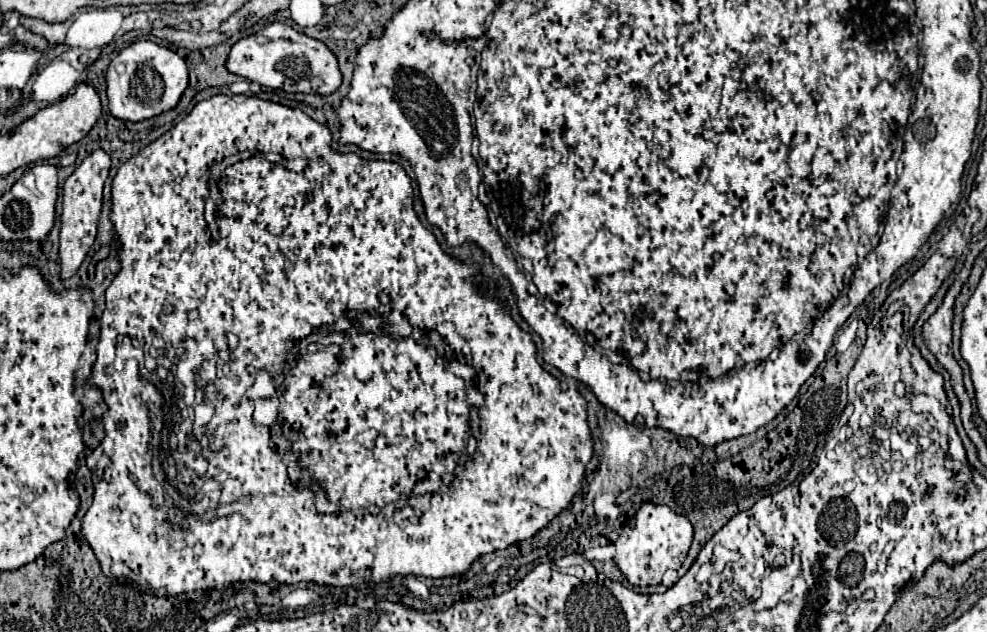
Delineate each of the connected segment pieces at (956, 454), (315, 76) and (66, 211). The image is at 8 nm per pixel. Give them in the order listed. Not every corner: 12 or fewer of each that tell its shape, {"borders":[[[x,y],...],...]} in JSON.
{"borders":[[[955,430],[949,432],[949,454],[967,464],[965,450]],[[287,24],[241,38],[227,70],[285,92],[333,94],[335,54]],[[95,150],[63,186],[61,280],[95,242],[109,154]]]}

